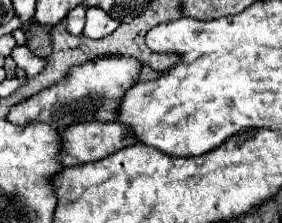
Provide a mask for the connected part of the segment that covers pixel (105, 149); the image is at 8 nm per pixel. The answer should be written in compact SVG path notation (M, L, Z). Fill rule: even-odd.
M80 122L64 128L60 136L64 138L60 154L64 166L96 162L138 142L138 138L120 122Z

